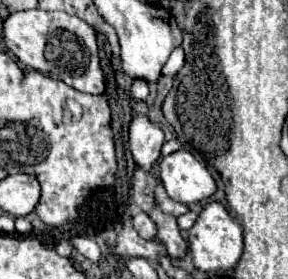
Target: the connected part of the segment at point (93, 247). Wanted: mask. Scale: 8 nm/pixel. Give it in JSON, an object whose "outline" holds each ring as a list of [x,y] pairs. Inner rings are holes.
{"outline":[[[74,237],[72,243],[74,243],[74,247],[76,247],[86,259],[90,259],[92,263],[100,263],[100,261],[102,261],[102,251],[100,251],[100,247],[98,247],[96,241],[92,241],[92,239],[88,239],[88,237]]]}

